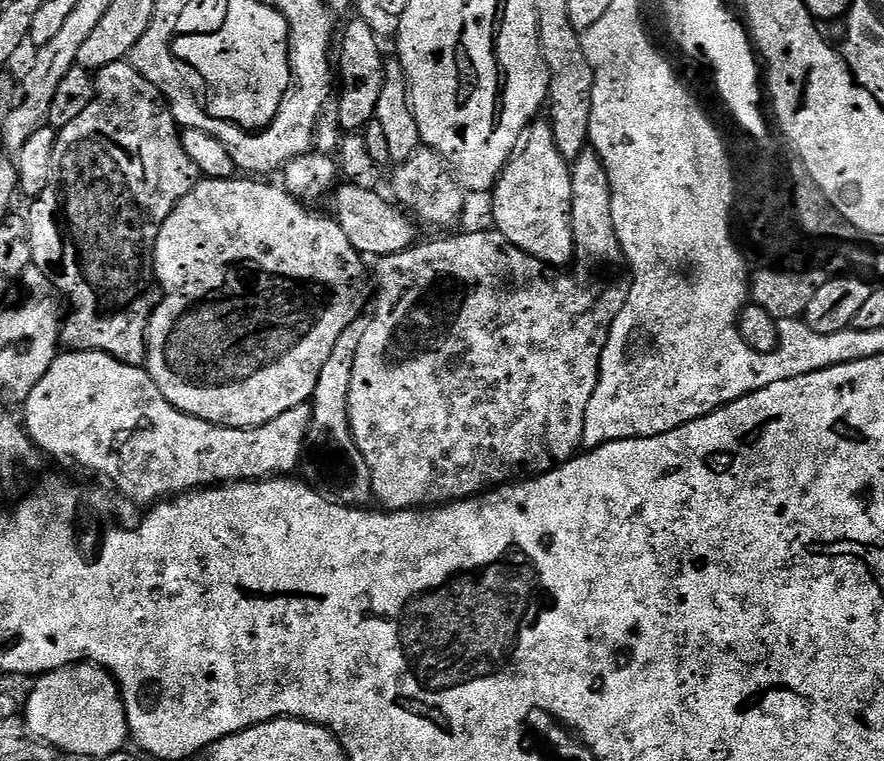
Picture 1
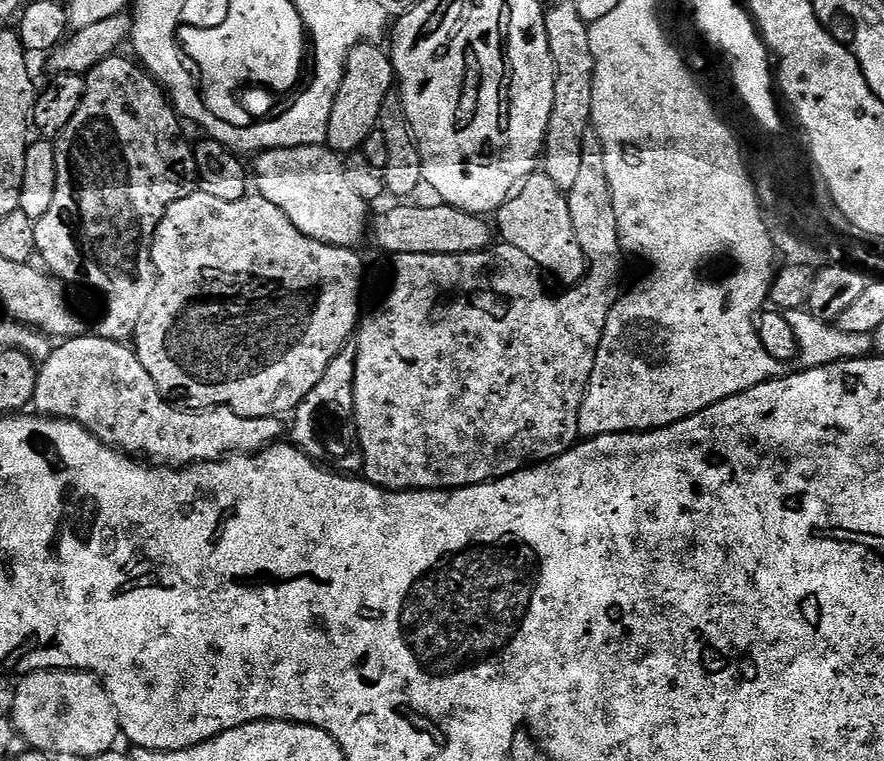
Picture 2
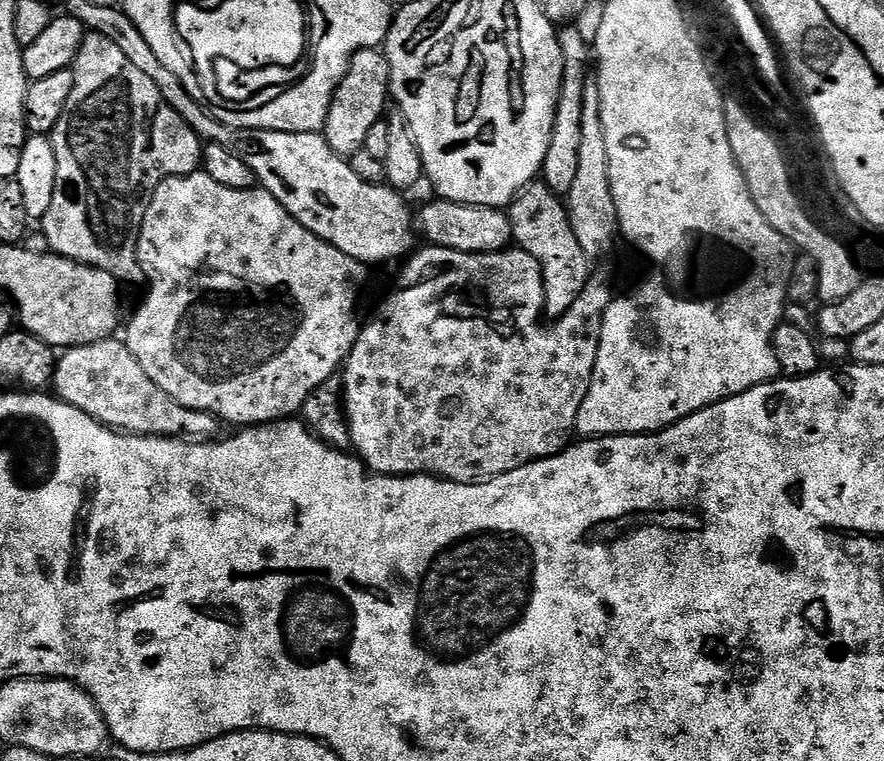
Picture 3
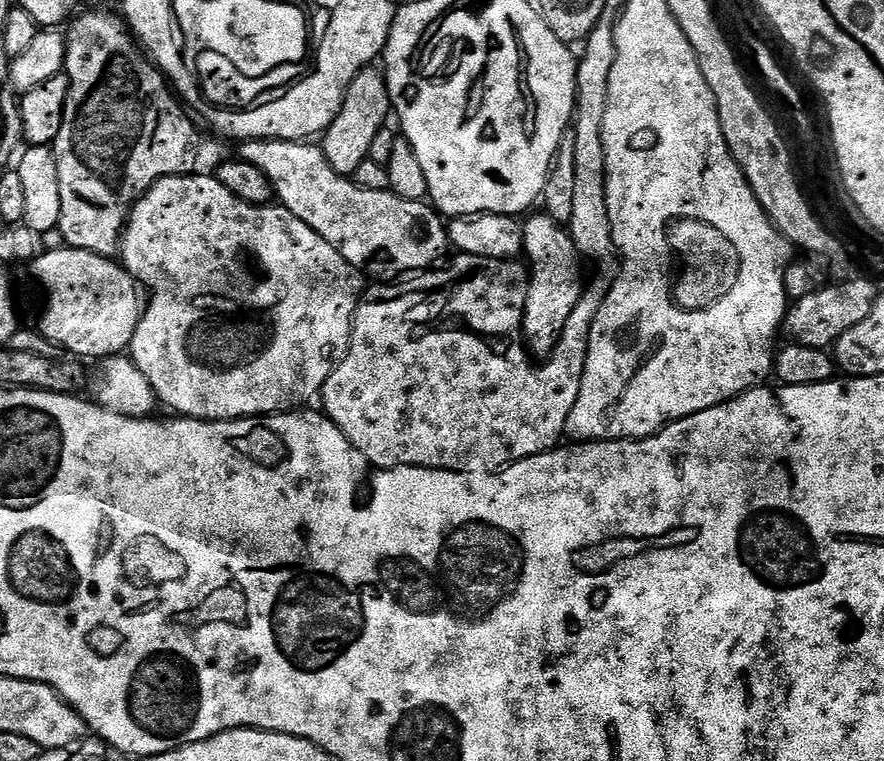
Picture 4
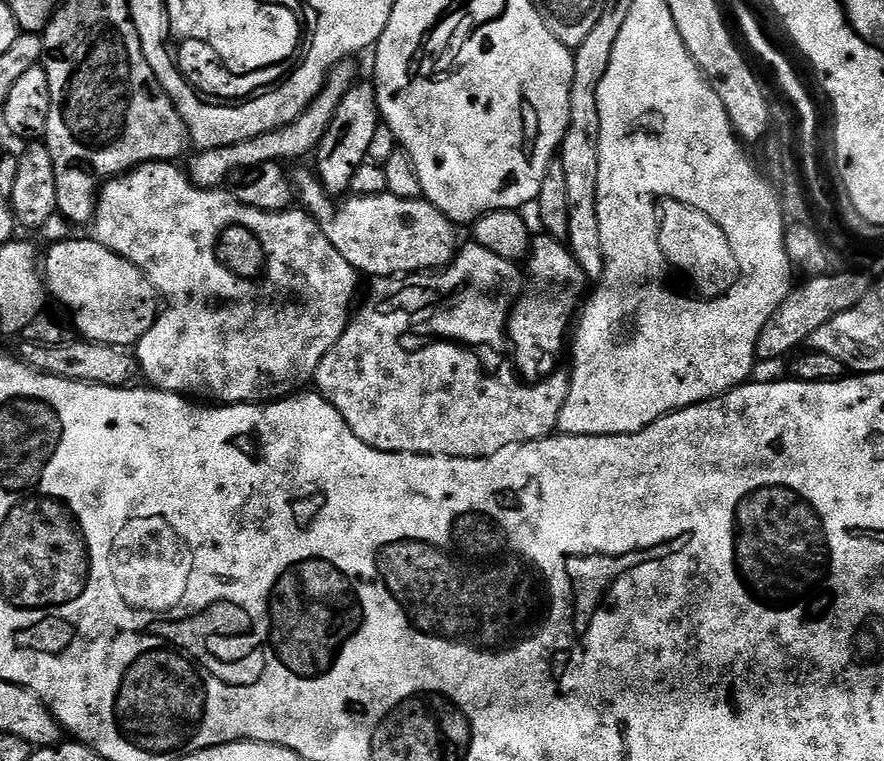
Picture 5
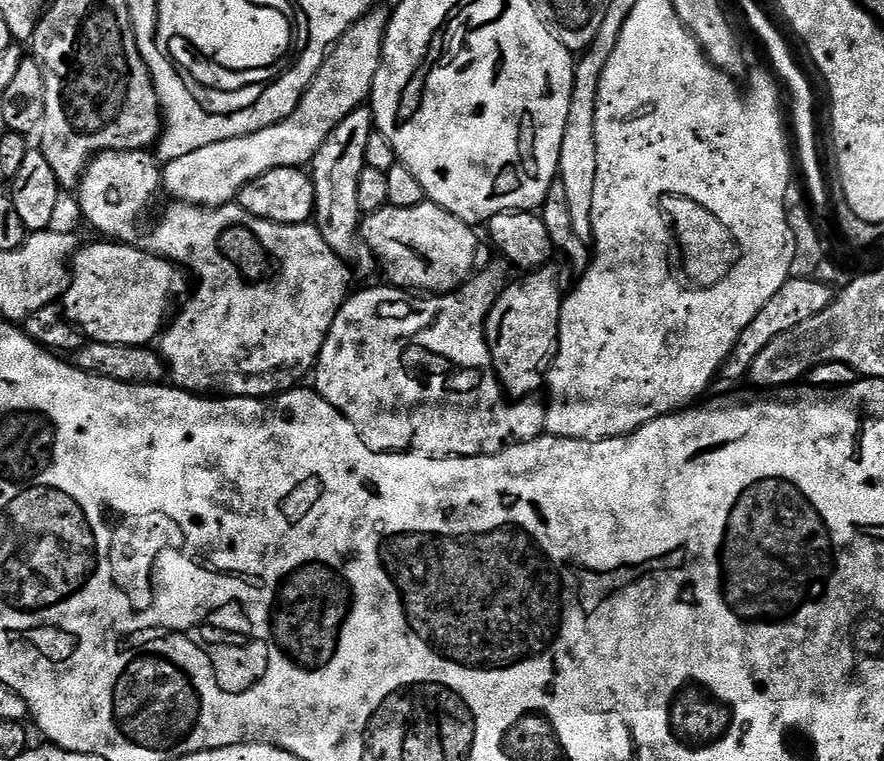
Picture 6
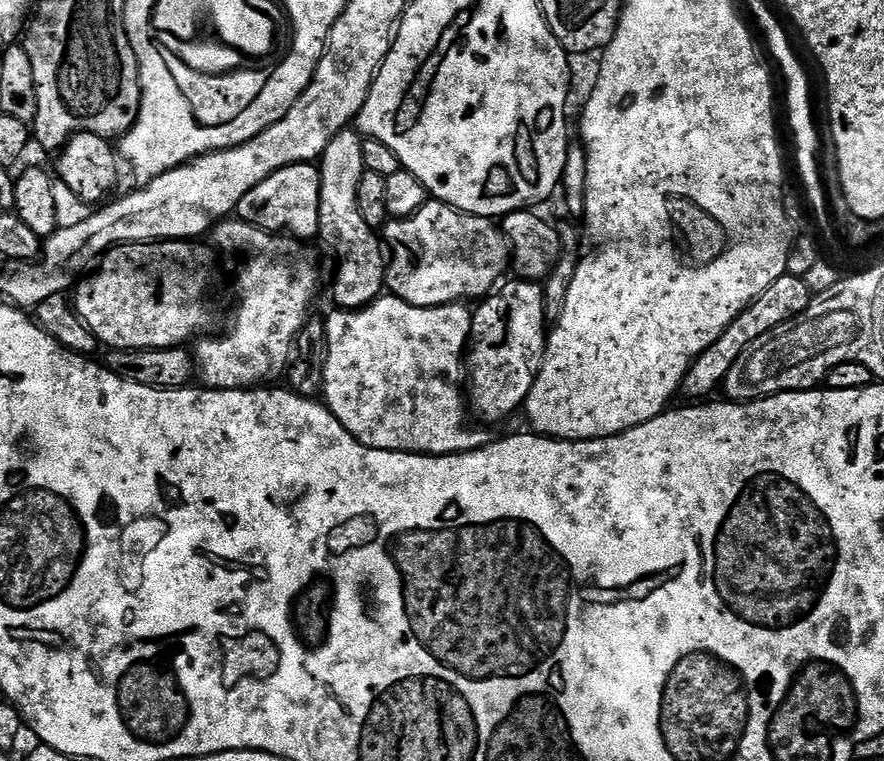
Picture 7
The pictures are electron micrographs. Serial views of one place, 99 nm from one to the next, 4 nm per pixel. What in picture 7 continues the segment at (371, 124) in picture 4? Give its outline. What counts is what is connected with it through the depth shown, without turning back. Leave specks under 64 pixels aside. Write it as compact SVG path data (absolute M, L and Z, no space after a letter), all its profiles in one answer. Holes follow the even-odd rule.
M345 130L326 146L321 154L318 167L320 170L320 205L318 206L318 226L320 227L319 243L322 242L336 255L340 265L336 268L336 285L332 296L336 299L335 307L340 310L355 310L373 304L385 291L384 273L386 271L386 253L381 237L368 225L364 212L360 209L360 183L366 179L362 162L362 137L359 131Z

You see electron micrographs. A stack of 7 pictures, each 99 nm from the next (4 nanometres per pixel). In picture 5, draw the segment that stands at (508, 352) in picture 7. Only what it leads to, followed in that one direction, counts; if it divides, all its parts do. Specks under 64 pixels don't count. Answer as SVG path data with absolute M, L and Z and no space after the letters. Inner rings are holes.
M561 279L554 283L545 283L541 292L529 291L521 295L516 301L511 316L508 318L508 342L510 355L514 361L514 367L521 377L528 382L539 382L548 379L553 372L557 371L560 355L565 355L566 340L564 335L569 335L568 315L572 308L563 297L567 293L575 293L577 286Z

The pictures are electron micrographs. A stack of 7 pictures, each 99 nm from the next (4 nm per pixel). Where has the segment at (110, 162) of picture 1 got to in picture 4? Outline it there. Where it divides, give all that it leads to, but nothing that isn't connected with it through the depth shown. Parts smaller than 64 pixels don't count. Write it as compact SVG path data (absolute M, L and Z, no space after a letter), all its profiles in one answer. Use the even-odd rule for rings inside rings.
M81 11L67 25L64 37L63 75L68 77L68 93L66 94L66 104L62 114L61 126L54 141L54 151L56 161L58 162L58 187L62 189L62 216L58 231L61 241L67 247L77 248L78 250L90 250L99 256L112 258L117 255L120 237L124 234L124 226L128 223L128 213L132 205L152 185L157 184L163 176L186 176L197 171L196 159L200 156L200 135L202 135L202 132L201 129L192 125L185 105L174 95L173 89L170 87L164 73L138 47L137 41L126 27L125 21L117 13L116 17L112 12L83 12Z

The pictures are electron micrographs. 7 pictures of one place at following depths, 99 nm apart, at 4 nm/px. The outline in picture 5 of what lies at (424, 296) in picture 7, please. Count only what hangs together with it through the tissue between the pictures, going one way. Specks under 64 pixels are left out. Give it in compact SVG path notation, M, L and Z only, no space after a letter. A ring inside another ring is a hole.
M312 170L295 173L294 188L299 203L300 200L304 203L301 204L303 211L316 219L334 250L338 250L357 273L364 275L365 272L368 276L408 276L411 272L432 274L447 268L456 259L457 229L453 221L423 198L407 200L387 194L349 195L340 202L345 204L335 208L333 197L325 192L324 183Z

